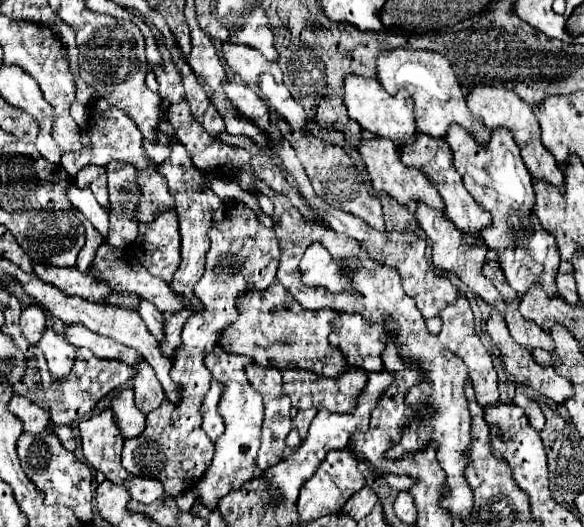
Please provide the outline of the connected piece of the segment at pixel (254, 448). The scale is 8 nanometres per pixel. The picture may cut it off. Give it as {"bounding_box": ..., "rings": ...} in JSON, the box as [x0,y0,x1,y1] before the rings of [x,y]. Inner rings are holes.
{"bounding_box":[193,343,263,509],"rings":[[[219,343],[205,355],[205,367],[211,371],[213,379],[217,379],[225,387],[219,401],[219,415],[225,419],[225,433],[215,441],[215,457],[209,469],[193,487],[195,499],[207,509],[215,509],[219,497],[237,491],[245,481],[255,477],[255,457],[259,451],[263,423],[263,401],[245,377],[245,367],[249,363],[253,363],[251,357],[237,357],[233,353],[227,353]]]}

